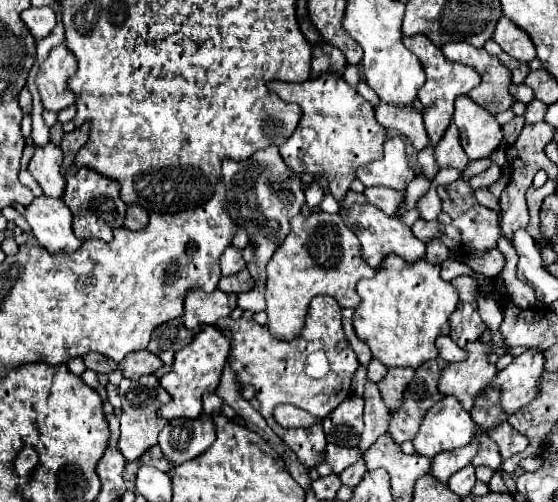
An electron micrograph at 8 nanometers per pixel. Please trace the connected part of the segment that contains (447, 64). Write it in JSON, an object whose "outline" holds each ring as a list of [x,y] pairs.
{"outline":[[[425,35],[403,37],[403,43],[409,47],[409,51],[413,51],[419,57],[419,61],[421,61],[425,73],[427,73],[427,83],[419,91],[419,101],[423,103],[423,121],[425,121],[425,129],[429,133],[431,145],[437,145],[437,141],[443,137],[445,129],[451,123],[455,97],[467,95],[473,87],[477,87],[481,83],[481,77],[479,77],[479,73],[475,69],[445,59],[441,49],[437,45],[433,45],[431,39],[427,39]]]}

